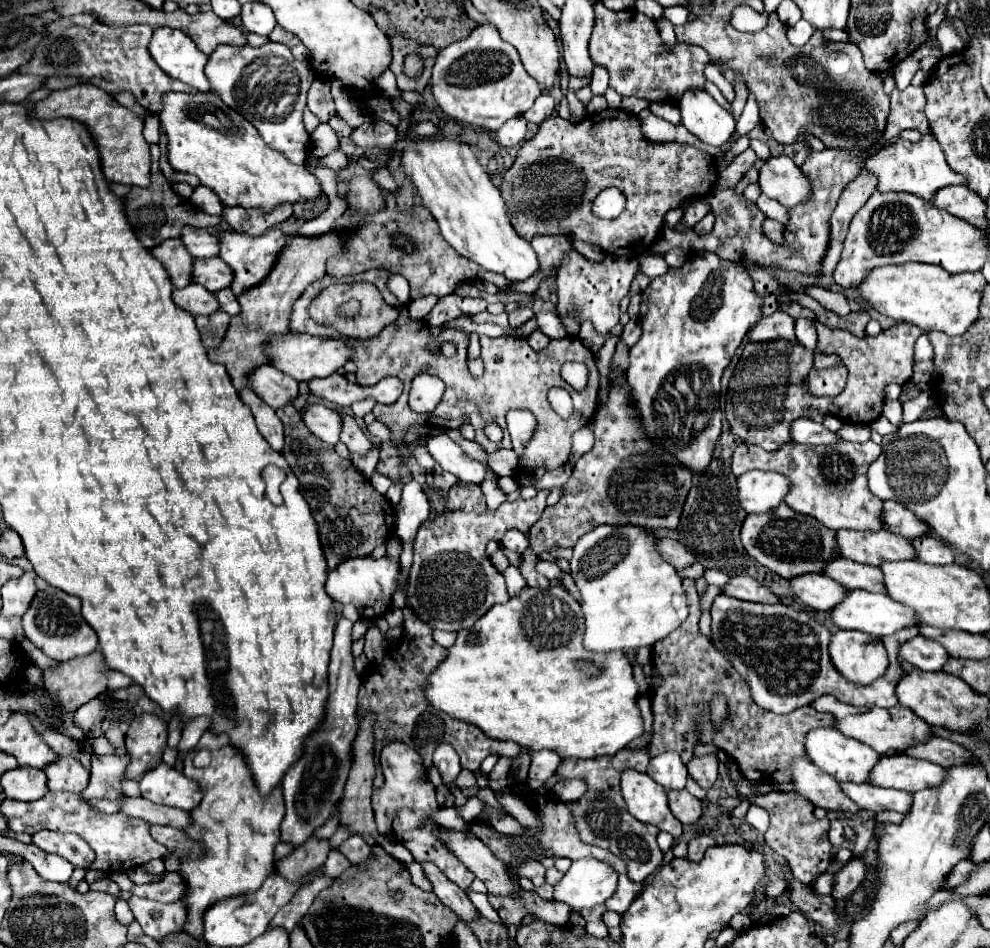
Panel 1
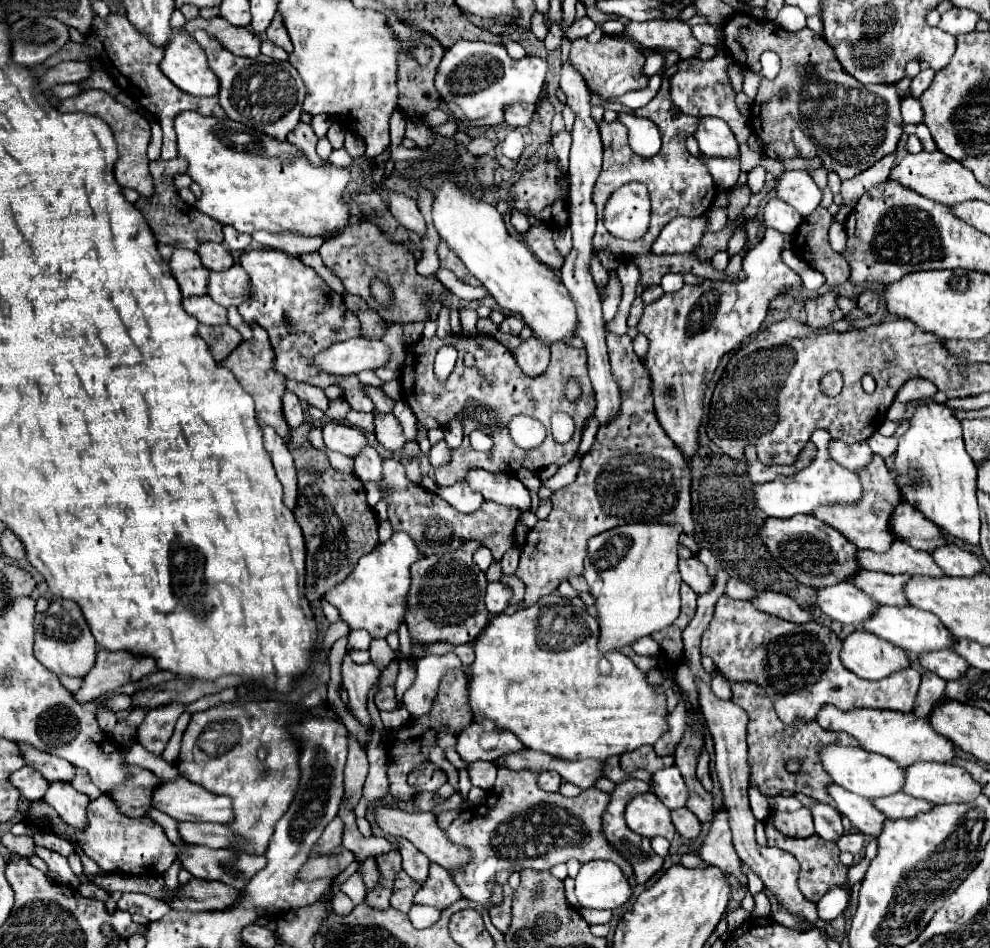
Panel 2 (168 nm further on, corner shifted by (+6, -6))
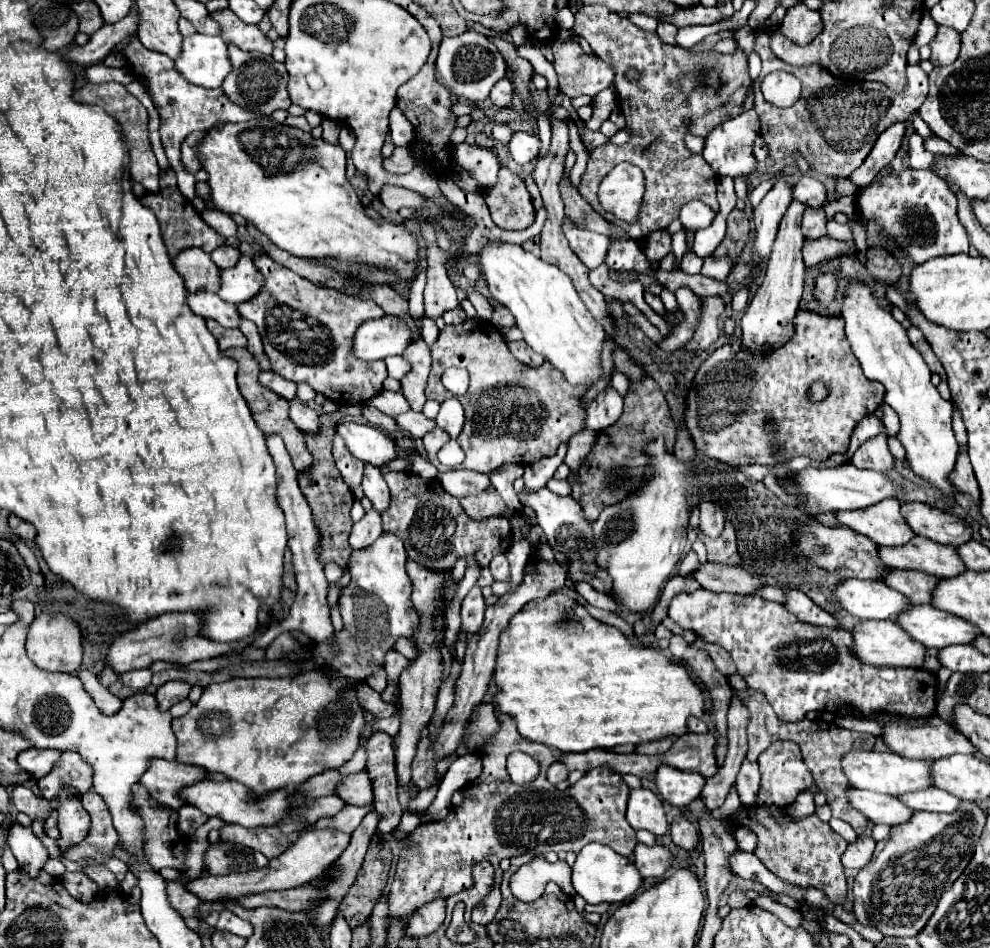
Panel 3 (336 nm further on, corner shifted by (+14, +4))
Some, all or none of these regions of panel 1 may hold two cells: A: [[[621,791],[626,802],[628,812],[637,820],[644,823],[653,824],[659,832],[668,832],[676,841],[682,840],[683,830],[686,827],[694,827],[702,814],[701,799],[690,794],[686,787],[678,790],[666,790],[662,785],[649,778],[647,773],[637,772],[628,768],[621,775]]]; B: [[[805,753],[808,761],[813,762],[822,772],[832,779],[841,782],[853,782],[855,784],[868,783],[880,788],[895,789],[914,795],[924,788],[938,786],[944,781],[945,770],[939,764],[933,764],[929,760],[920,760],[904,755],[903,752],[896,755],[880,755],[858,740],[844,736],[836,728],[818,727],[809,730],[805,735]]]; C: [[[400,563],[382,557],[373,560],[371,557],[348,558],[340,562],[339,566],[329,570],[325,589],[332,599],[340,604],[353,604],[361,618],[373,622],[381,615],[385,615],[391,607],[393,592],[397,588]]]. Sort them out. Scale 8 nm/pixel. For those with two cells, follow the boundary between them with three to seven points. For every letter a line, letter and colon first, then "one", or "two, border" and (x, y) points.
A: two, border (667, 790), (666, 797), (669, 810), (686, 826)
B: two, border (880, 755), (867, 773), (867, 782)
C: one

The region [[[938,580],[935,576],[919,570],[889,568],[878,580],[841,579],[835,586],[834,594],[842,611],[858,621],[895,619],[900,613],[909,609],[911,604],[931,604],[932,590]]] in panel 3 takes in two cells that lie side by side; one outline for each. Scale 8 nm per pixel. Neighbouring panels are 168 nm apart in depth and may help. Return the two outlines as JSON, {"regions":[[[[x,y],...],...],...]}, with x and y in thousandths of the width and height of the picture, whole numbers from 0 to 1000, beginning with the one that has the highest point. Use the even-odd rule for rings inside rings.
{"regions":[[[[898,599],[890,610],[899,621],[914,628],[920,637],[940,637],[941,622],[947,615],[947,610],[928,603],[928,601],[913,601]]],[[[849,611],[842,627],[851,645],[867,655],[904,653],[920,639],[914,628],[899,621],[890,611]]]]}

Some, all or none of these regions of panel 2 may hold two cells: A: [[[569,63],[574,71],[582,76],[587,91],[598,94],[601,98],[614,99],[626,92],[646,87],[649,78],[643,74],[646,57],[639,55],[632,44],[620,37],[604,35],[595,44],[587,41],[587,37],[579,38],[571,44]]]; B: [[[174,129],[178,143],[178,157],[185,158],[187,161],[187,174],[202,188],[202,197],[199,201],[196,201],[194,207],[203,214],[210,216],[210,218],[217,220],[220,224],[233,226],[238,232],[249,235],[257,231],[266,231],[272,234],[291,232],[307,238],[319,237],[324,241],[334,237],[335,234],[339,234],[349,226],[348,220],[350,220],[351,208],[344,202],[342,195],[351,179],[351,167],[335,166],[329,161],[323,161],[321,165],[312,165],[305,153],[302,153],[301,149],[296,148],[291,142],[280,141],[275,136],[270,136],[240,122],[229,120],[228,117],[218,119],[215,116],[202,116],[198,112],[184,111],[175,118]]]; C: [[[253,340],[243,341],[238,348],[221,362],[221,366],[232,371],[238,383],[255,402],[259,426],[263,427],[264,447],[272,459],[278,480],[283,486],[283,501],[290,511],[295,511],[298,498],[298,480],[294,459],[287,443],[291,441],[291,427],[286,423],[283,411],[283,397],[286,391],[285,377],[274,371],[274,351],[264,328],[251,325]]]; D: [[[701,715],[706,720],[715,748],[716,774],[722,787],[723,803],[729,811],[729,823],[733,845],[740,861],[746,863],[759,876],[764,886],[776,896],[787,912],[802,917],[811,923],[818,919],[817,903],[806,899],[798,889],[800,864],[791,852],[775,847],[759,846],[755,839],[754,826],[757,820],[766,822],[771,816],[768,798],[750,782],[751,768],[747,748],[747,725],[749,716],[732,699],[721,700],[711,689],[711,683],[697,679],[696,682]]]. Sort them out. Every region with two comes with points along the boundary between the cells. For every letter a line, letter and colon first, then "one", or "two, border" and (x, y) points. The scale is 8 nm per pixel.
A: one
B: one
C: two, border (262, 426), (269, 425), (286, 443)
D: two, border (751, 785), (748, 788), (748, 802), (752, 814), (757, 819)

